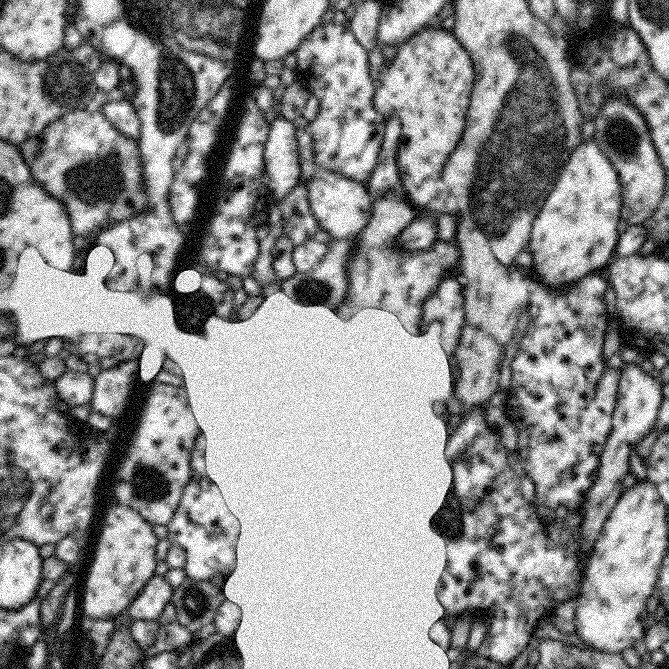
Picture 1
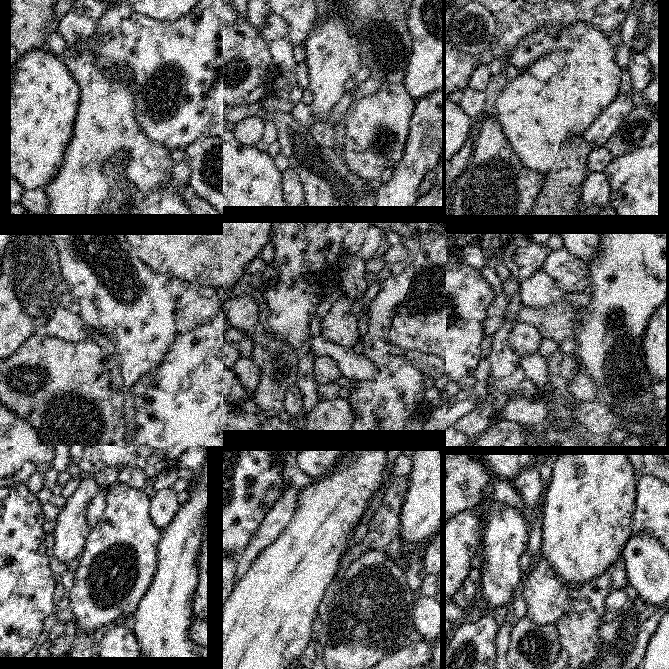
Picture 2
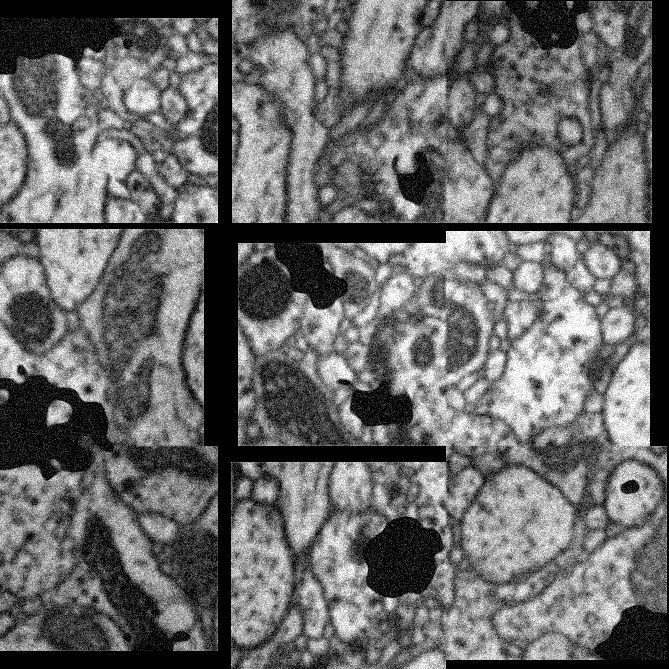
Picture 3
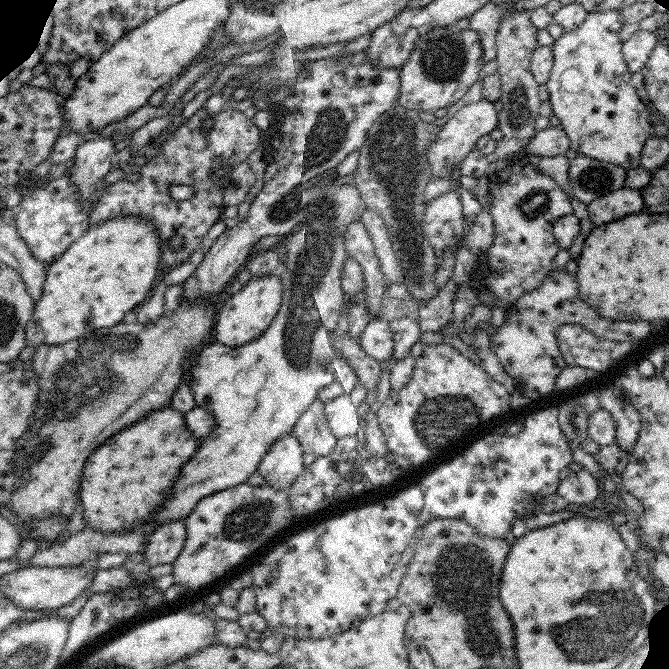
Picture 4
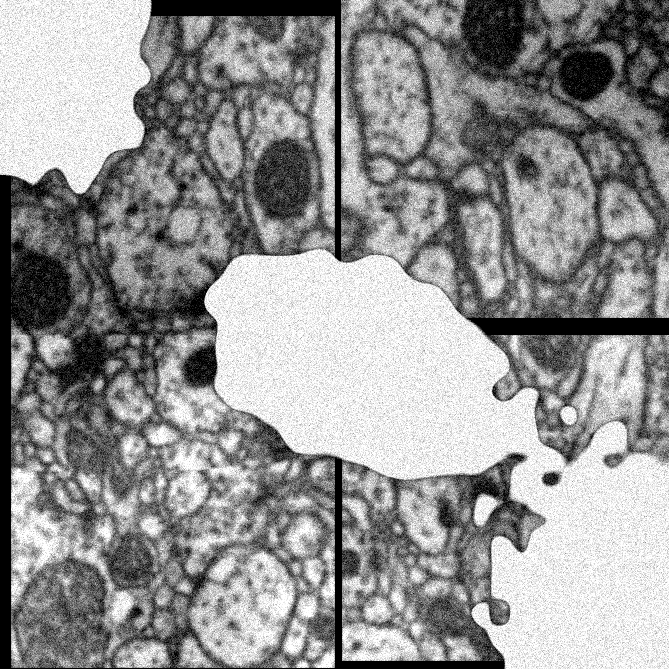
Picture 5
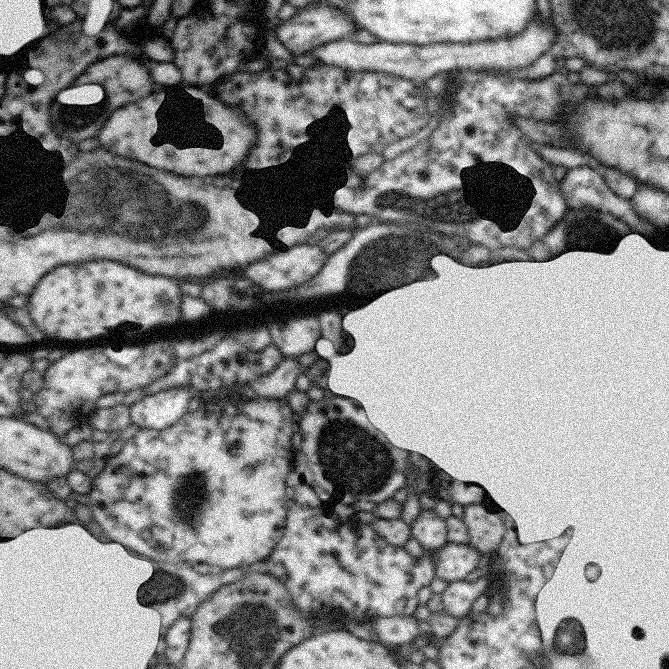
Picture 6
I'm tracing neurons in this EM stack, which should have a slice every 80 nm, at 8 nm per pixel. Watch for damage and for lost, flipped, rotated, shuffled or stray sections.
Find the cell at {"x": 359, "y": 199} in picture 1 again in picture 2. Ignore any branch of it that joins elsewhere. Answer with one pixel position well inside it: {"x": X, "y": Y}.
{"x": 119, "y": 652}

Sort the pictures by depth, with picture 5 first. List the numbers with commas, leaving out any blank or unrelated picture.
5, 2, 4, 3, 6, 1

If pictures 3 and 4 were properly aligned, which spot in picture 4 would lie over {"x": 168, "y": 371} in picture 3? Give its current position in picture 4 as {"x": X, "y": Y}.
{"x": 72, "y": 461}

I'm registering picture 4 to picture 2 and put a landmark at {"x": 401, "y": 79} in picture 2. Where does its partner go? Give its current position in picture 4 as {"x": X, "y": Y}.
{"x": 393, "y": 101}

